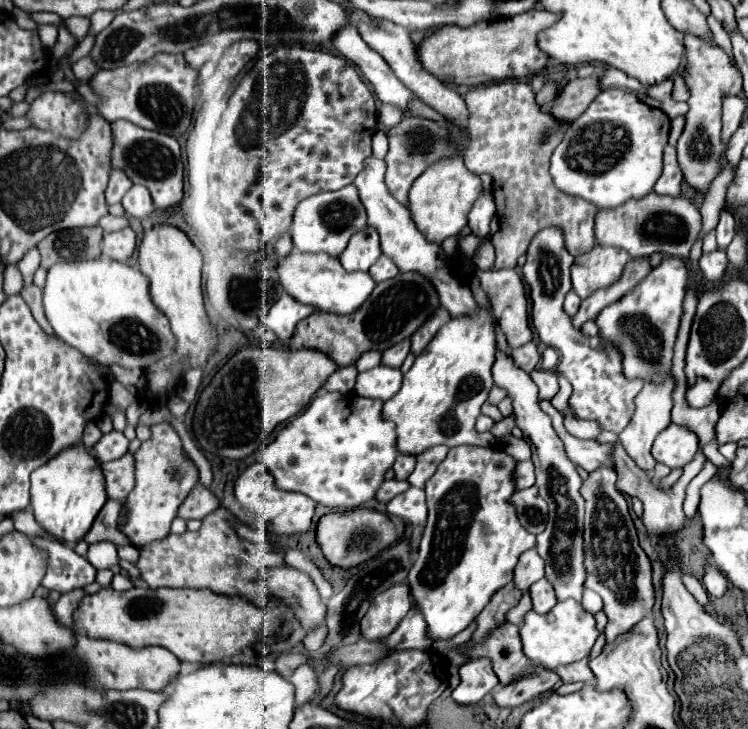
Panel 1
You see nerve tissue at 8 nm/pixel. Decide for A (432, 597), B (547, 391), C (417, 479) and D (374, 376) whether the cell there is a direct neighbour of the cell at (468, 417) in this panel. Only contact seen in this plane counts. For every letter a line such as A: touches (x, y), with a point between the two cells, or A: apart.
A: touches (463, 444)
B: apart
C: touches (433, 446)
D: touches (396, 392)

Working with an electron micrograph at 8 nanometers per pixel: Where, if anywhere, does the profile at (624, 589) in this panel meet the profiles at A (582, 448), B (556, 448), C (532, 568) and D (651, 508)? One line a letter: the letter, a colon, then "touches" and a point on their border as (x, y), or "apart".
A: touches (601, 466)
B: touches (583, 534)
C: apart
D: touches (616, 482)

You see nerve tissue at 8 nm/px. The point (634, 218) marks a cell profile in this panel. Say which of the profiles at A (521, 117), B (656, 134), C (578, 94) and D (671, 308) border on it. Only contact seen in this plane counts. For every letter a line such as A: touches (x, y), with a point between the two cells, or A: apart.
A: touches (594, 227)
B: touches (625, 202)
C: apart
D: touches (676, 257)

